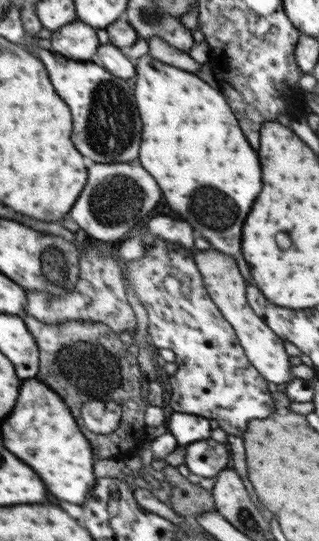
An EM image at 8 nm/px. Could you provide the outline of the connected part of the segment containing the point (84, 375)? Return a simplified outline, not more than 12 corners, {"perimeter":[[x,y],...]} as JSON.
{"perimeter":[[23,320],[36,379],[72,403],[115,401],[121,425],[80,431],[97,460],[146,440],[150,382],[104,323]]}

